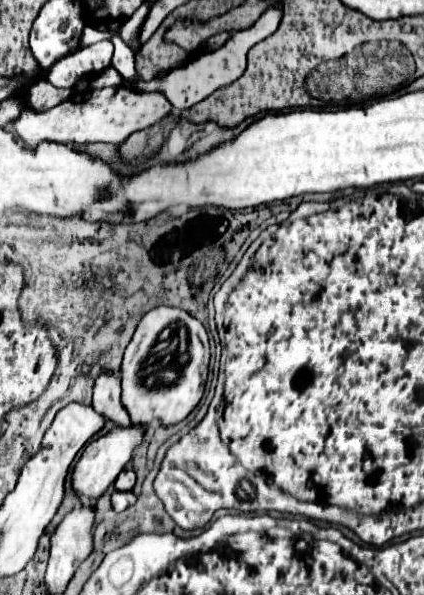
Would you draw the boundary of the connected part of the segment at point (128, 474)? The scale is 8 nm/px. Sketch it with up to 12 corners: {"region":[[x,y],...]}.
{"region":[[123,469],[115,481],[117,491],[131,491],[135,485],[133,469]]}

